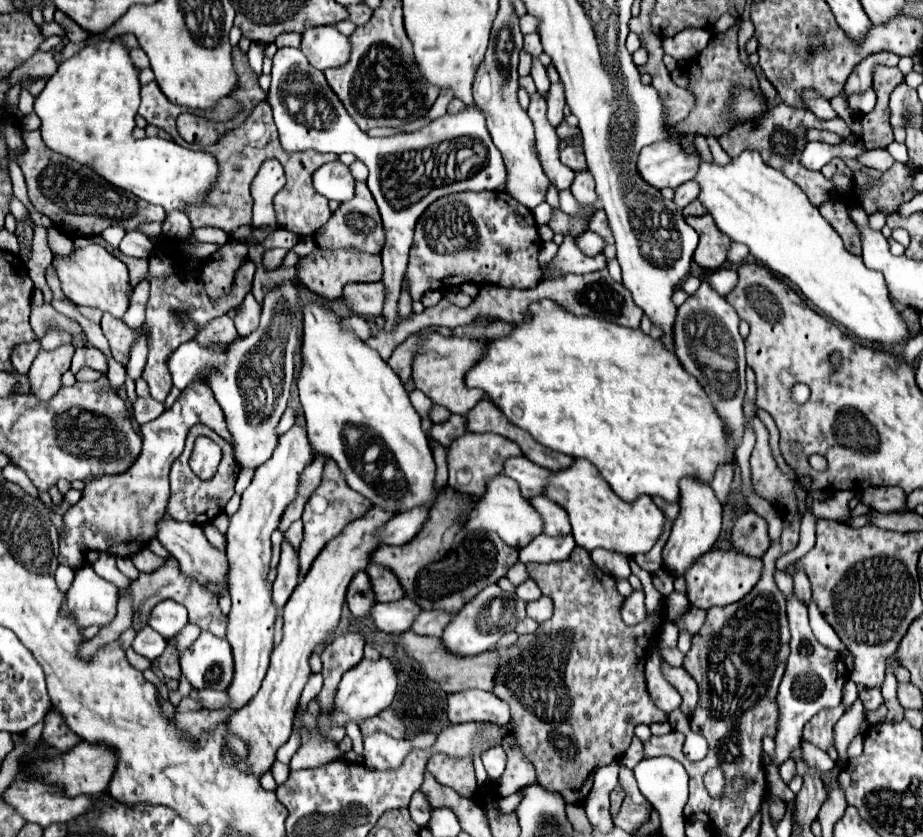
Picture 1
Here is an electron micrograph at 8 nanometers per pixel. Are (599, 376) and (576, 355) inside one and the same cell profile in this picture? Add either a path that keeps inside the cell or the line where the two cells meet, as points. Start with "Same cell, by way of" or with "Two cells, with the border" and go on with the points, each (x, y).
Same cell, by way of (599, 354)

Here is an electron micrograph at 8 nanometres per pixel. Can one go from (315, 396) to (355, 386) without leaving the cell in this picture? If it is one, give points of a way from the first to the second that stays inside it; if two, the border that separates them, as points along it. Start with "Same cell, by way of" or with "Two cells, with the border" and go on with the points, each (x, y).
Same cell, by way of (333, 408), (355, 401)

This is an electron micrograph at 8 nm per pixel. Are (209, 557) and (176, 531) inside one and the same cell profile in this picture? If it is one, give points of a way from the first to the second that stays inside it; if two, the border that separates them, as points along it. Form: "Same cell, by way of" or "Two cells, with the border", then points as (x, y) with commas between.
Same cell, by way of (193, 543)

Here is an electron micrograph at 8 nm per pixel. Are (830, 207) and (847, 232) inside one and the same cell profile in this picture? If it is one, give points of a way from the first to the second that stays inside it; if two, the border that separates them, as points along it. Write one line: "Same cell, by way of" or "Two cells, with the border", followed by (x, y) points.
Same cell, by way of (834, 221)

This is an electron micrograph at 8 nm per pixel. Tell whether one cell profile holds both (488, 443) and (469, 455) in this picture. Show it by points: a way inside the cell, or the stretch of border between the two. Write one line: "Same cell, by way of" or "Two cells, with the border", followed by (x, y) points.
Same cell, by way of (478, 445)

